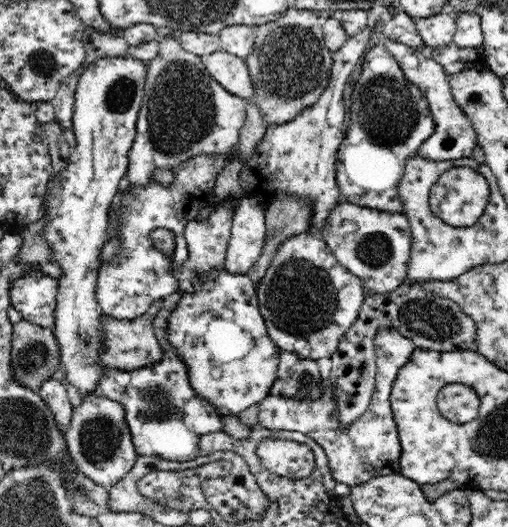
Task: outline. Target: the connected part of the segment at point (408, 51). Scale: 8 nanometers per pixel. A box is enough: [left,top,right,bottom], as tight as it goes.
[384,39,478,162]

